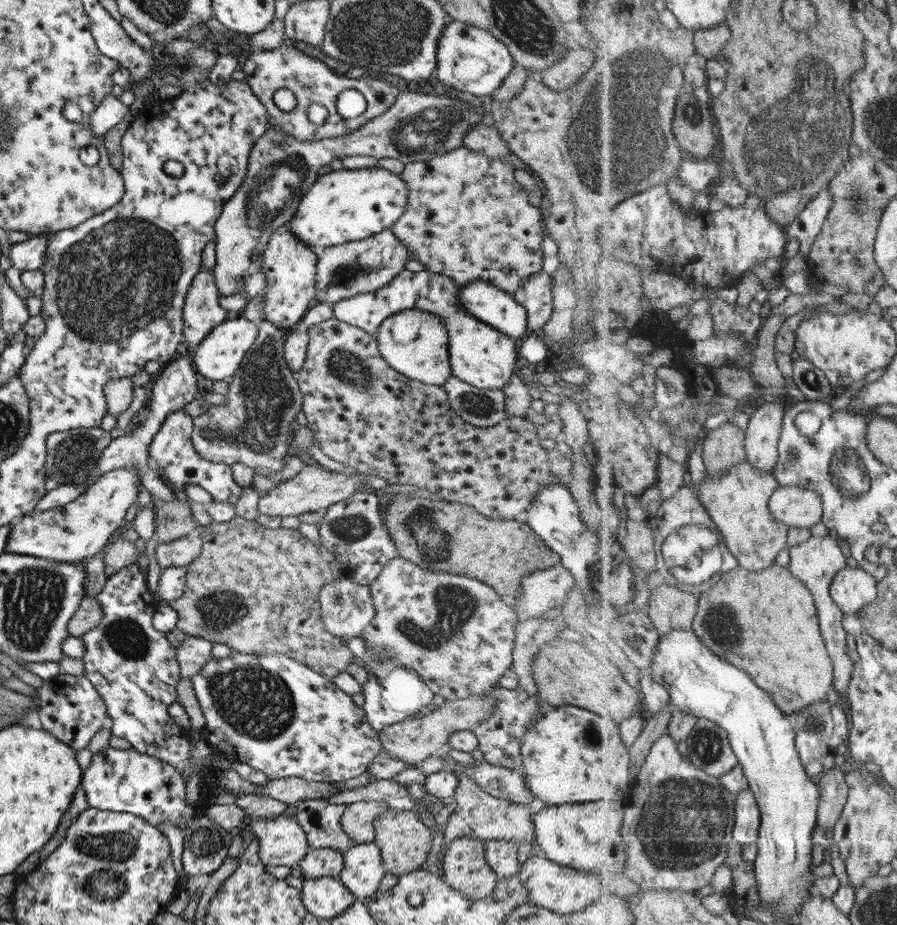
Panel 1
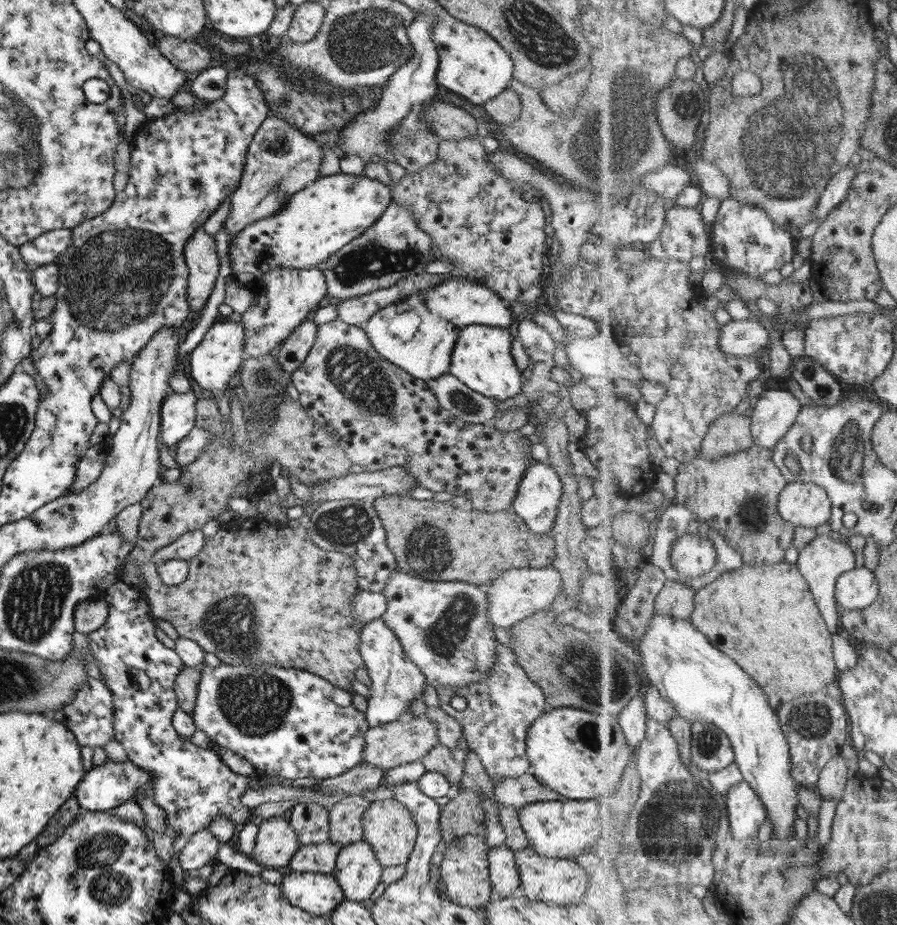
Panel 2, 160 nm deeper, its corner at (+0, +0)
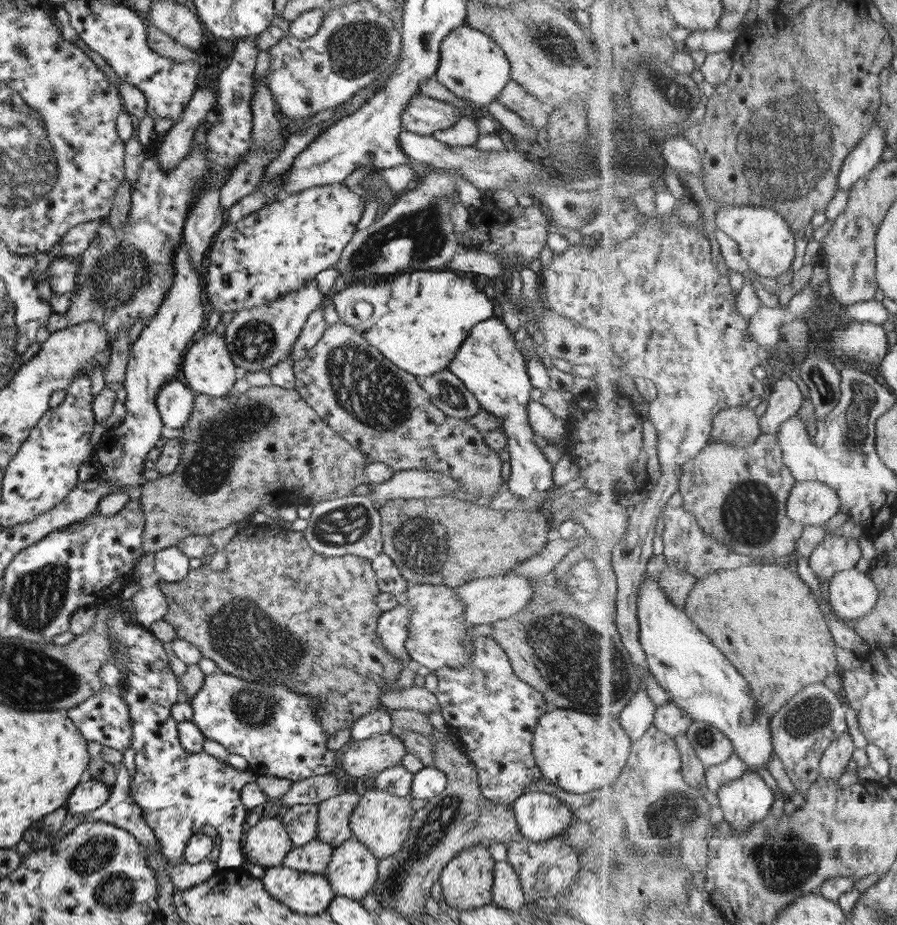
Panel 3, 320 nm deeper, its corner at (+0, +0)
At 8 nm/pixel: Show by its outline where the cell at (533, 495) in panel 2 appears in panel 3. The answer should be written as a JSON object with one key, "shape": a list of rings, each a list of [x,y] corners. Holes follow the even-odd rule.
{"shape":[[[491,317],[469,330],[448,370],[477,400],[482,410],[503,421],[499,428],[505,433],[505,447],[509,452],[509,477],[505,490],[519,498],[518,510],[537,512],[540,507],[545,510],[545,502],[555,485],[551,481],[551,464],[533,443],[533,433],[525,414],[526,406],[531,401],[529,393],[532,388],[527,378],[526,362],[503,321]]]}

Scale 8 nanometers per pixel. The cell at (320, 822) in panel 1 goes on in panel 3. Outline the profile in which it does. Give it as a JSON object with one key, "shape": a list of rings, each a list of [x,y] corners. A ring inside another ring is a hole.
{"shape":[[[314,804],[288,806],[281,818],[281,825],[292,847],[302,846],[317,839],[317,807]]]}

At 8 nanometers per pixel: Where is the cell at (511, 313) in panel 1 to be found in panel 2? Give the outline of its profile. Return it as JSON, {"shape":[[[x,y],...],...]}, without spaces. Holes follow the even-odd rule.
{"shape":[[[449,276],[420,293],[377,309],[365,321],[363,331],[382,358],[409,376],[427,382],[448,372],[453,344],[463,326],[483,324],[507,329],[513,319],[516,316],[508,303],[481,282]]]}

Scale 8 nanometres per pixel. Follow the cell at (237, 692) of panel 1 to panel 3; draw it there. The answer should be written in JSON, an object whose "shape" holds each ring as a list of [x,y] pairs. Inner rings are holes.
{"shape":[[[218,671],[204,675],[201,688],[188,703],[192,710],[190,721],[202,732],[205,739],[218,742],[228,754],[242,756],[248,766],[260,769],[260,773],[265,776],[297,782],[304,778],[325,775],[337,766],[333,753],[335,750],[331,751],[325,747],[324,742],[328,737],[318,723],[318,718],[312,713],[316,709],[316,700],[308,694],[301,696],[282,686],[282,683],[253,682]]]}

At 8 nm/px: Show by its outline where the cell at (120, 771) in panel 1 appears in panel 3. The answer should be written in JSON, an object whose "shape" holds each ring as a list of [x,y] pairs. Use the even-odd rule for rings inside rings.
{"shape":[[[89,779],[86,782],[78,782],[71,791],[71,794],[64,802],[68,814],[73,816],[87,814],[99,808],[109,796],[110,788],[105,782]]]}

